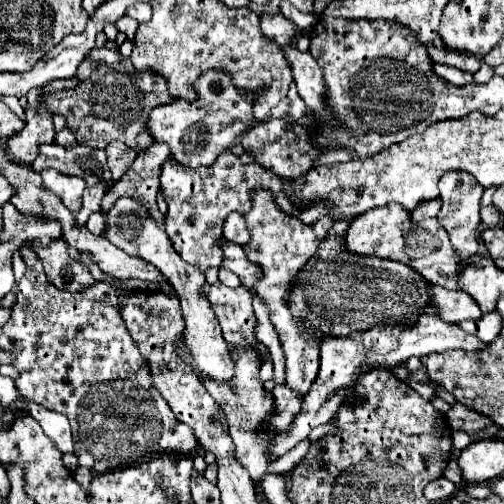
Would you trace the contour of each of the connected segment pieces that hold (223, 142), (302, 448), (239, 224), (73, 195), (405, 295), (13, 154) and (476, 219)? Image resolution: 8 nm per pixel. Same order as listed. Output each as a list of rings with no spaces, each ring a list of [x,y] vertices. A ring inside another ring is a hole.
[[[206,70],[196,80],[194,92],[198,96],[194,102],[174,98],[172,104],[164,104],[152,110],[148,120],[148,128],[152,130],[154,138],[168,144],[172,156],[188,168],[212,166],[212,162],[216,162],[216,158],[224,150],[232,148],[236,138],[242,136],[256,122],[252,112],[256,92],[236,88],[228,72]]]
[[[304,440],[298,443],[290,452],[287,452],[280,458],[277,458],[273,463],[270,463],[267,468],[268,473],[287,473],[299,464],[308,453],[311,443]]]
[[[230,214],[226,224],[224,224],[224,238],[228,242],[236,242],[240,246],[244,246],[250,238],[246,226],[244,226],[244,216],[242,214]]]
[[[44,170],[42,174],[44,186],[48,190],[52,190],[54,194],[58,194],[64,202],[64,206],[70,212],[78,212],[82,206],[82,190],[84,190],[84,180],[76,178],[76,176],[66,176],[60,174],[58,170]]]
[[[332,234],[320,242],[318,252],[296,274],[286,306],[294,320],[318,330],[318,340],[322,340],[324,336],[344,338],[348,332],[370,330],[376,322],[404,322],[412,326],[424,314],[430,300],[430,284],[416,270],[388,258],[352,254],[346,250],[344,236]]]
[[[32,88],[26,98],[28,104],[24,108],[26,112],[26,128],[14,136],[8,138],[8,156],[16,164],[30,164],[32,158],[38,154],[40,144],[54,142],[54,124],[52,124],[52,112],[42,102],[42,88]]]
[[[454,170],[454,172],[446,172],[440,178],[440,200],[442,200],[442,210],[438,214],[438,222],[444,226],[444,230],[448,232],[456,254],[462,260],[470,260],[474,254],[480,252],[480,234],[476,238],[476,228],[480,226],[480,200],[482,200],[484,188],[476,182],[476,178],[470,172],[464,170]]]

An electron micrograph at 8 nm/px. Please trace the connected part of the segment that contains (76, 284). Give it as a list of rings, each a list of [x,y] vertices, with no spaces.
[[[34,240],[26,242],[24,246],[28,246],[40,258],[48,282],[52,282],[56,288],[82,292],[96,284],[90,270],[80,260],[70,260],[64,240],[52,240],[48,246],[42,246],[38,240]]]

